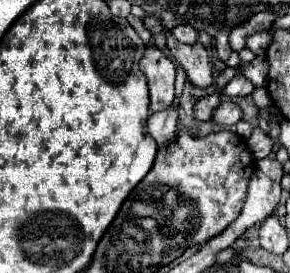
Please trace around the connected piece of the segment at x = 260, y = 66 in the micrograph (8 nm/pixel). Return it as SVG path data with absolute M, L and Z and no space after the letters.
M255 57L253 63L245 63L245 67L243 67L243 75L245 75L255 87L261 87L261 85L267 83L267 71L269 71L269 67L267 67L265 57Z

